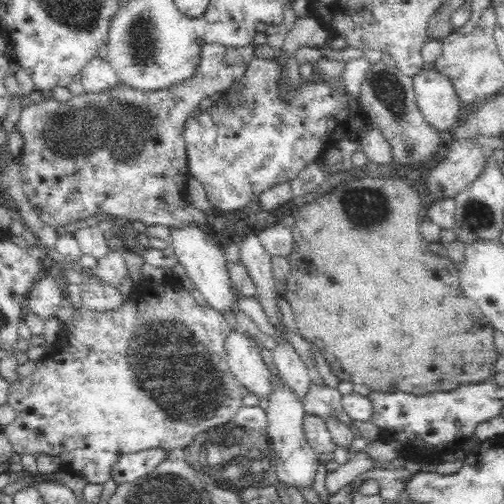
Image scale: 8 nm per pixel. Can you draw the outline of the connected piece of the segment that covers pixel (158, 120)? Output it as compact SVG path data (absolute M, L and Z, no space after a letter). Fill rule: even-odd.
M218 43L205 44L198 70L190 80L171 89L141 91L120 82L104 92L57 93L40 104L30 103L30 106L21 109L17 131L22 134L24 146L16 163L20 169L22 190L29 203L40 208L40 219L52 228L60 228L104 212L116 220L119 231L126 222L133 223L135 220L147 226L198 224L207 228L209 213L186 203L189 170L182 128L203 98L214 98L234 83L240 83L254 57L254 44L236 48Z

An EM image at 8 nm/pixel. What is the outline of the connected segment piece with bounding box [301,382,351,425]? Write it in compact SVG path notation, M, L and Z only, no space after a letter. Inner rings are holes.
M310 382L301 402L305 414L314 414L323 419L328 415L337 415L344 424L348 425L351 418L343 412L342 396L337 388L331 388L328 385L318 386Z

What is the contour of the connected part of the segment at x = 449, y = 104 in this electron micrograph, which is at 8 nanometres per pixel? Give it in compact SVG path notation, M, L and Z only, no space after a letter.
M437 69L423 70L412 76L412 86L418 108L426 122L437 131L448 131L460 125L465 105L448 77Z

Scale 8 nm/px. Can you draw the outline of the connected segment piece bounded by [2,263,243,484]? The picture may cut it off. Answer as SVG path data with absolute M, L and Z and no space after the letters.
M64 263L54 264L52 276L61 286L61 293L63 294L56 312L56 318L62 325L60 338L48 354L37 360L36 370L34 370L33 374L21 377L16 382L9 384L7 404L14 408L16 419L8 426L5 426L2 431L9 438L10 444L12 444L16 453L20 455L52 454L59 456L64 464L68 464L72 470L79 473L90 484L104 484L111 478L111 467L116 464L116 461L123 454L158 448L158 446L164 450L174 449L180 452L184 447L188 447L192 443L196 435L207 431L209 428L226 424L226 422L230 422L233 416L236 416L238 410L243 406L242 399L240 399L241 382L230 372L229 364L227 363L224 344L225 339L231 332L231 328L224 319L223 313L216 311L212 307L200 306L192 298L189 290L170 284L170 280L152 280L152 283L148 282L148 287L145 287L148 296L140 296L136 291L130 294L119 310L97 312L82 306L76 309L67 288L72 284L74 276L77 274L79 274L79 270L76 267L74 268Z

